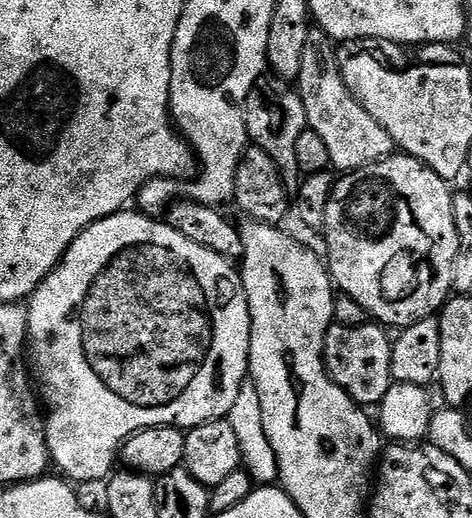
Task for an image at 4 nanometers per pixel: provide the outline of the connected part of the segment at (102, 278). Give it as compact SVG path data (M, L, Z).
M121 211L96 221L86 231L70 243L66 255L56 264L56 270L32 292L27 302L28 340L30 350L30 373L38 386L43 408L46 410L46 439L48 456L51 464L56 465L69 482L100 481L113 472L112 464L118 461L118 454L123 450L124 442L142 429L175 427L181 431L193 429L207 421L219 421L227 418L234 399L238 399L240 386L248 377L248 356L250 355L250 335L252 334L252 316L244 290L244 278L241 270L236 269L229 258L186 239L182 231L143 211L128 213Z

